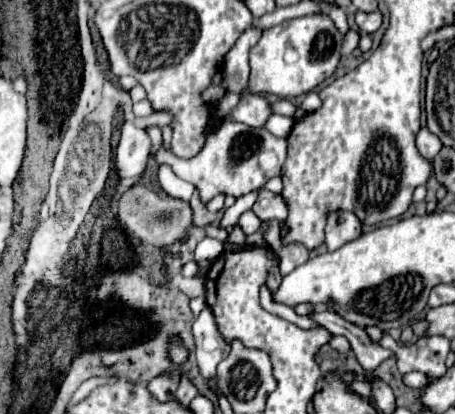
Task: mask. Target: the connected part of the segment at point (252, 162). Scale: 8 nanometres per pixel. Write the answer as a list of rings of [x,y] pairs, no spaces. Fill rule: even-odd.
[[[222,122],[218,124],[208,140],[202,152],[190,160],[182,160],[162,146],[156,154],[158,164],[168,164],[176,176],[180,176],[186,182],[192,182],[200,194],[200,200],[208,204],[214,196],[246,196],[252,190],[260,190],[268,178],[278,176],[280,168],[286,160],[286,140],[272,136],[266,128],[250,128],[246,124],[238,122]]]

